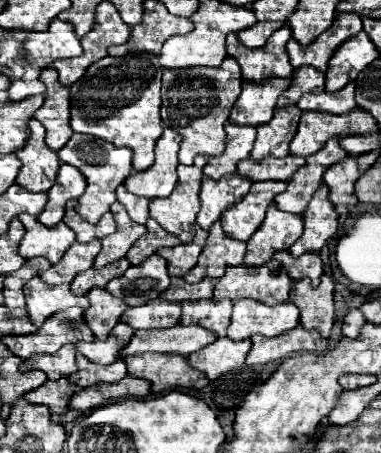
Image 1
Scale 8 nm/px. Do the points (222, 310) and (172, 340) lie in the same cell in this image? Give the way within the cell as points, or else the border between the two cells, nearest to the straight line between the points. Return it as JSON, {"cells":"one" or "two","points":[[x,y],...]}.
{"cells":"two","points":[[179,323],[182,326],[201,326],[202,328],[205,328],[206,330],[209,330],[210,332],[217,334],[219,337]]}

